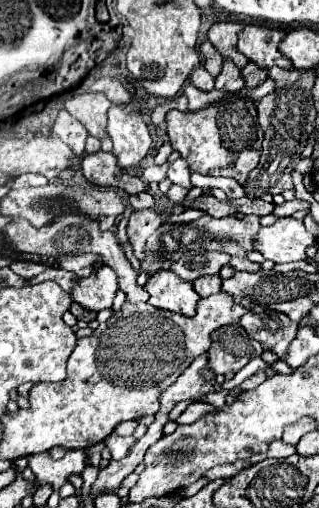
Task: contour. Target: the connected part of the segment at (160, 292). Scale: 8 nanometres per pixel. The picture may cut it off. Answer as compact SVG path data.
M158 271L156 275L148 277L144 289L150 295L150 305L180 315L192 315L196 311L196 301L200 299L192 289L192 283L180 279L172 271Z

